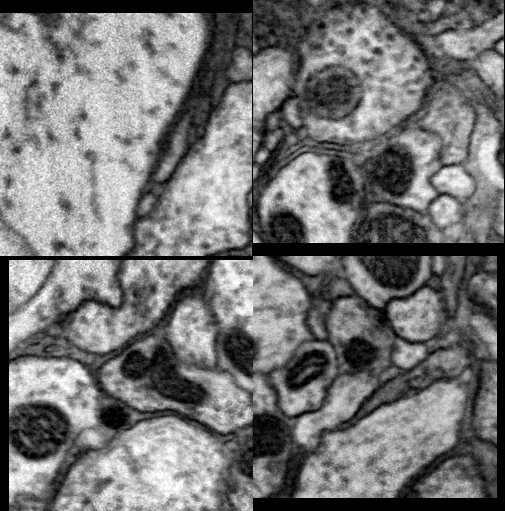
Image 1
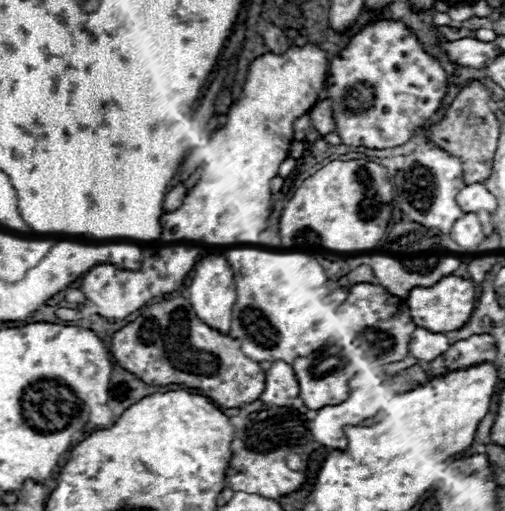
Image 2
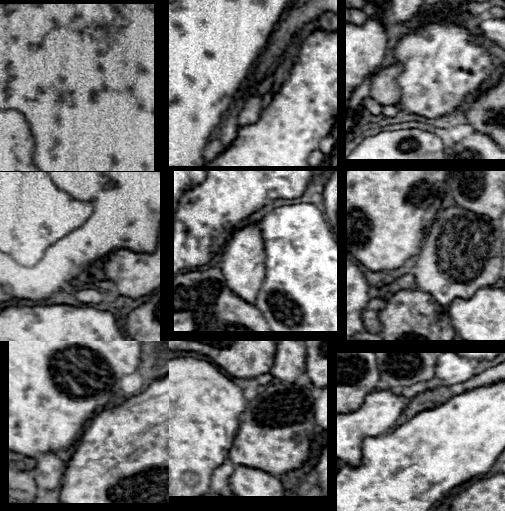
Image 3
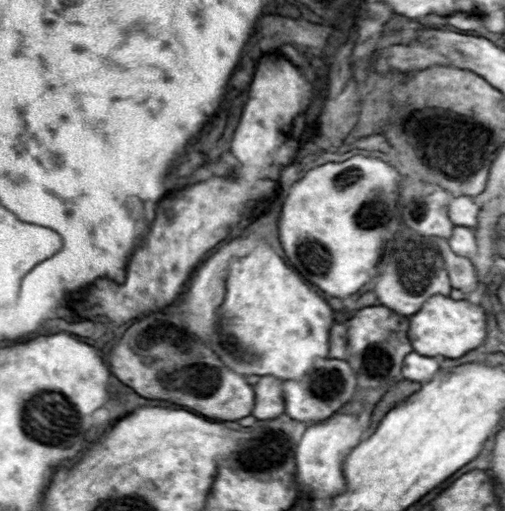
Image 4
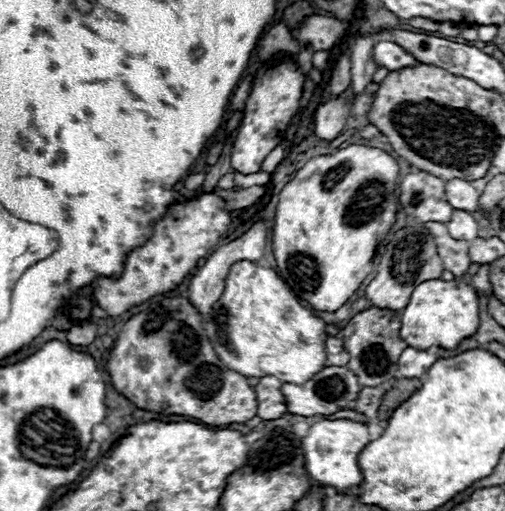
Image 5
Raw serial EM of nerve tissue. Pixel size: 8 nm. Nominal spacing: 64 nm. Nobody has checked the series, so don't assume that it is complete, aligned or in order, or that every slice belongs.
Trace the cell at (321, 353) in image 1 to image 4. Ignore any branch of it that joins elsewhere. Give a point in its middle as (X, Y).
(330, 385)

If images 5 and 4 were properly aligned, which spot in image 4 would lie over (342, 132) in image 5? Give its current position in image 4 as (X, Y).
(347, 140)

